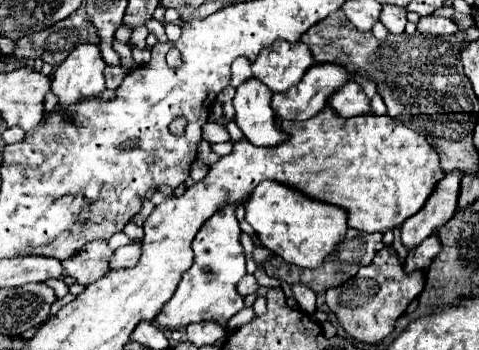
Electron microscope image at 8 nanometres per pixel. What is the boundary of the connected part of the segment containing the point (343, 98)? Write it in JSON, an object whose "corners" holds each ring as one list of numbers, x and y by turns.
{"corners":[[350,80,344,88,340,88,332,98,330,98,330,108,334,108,342,118,352,118,360,114,372,114,370,108,370,98,362,92,362,88]]}

